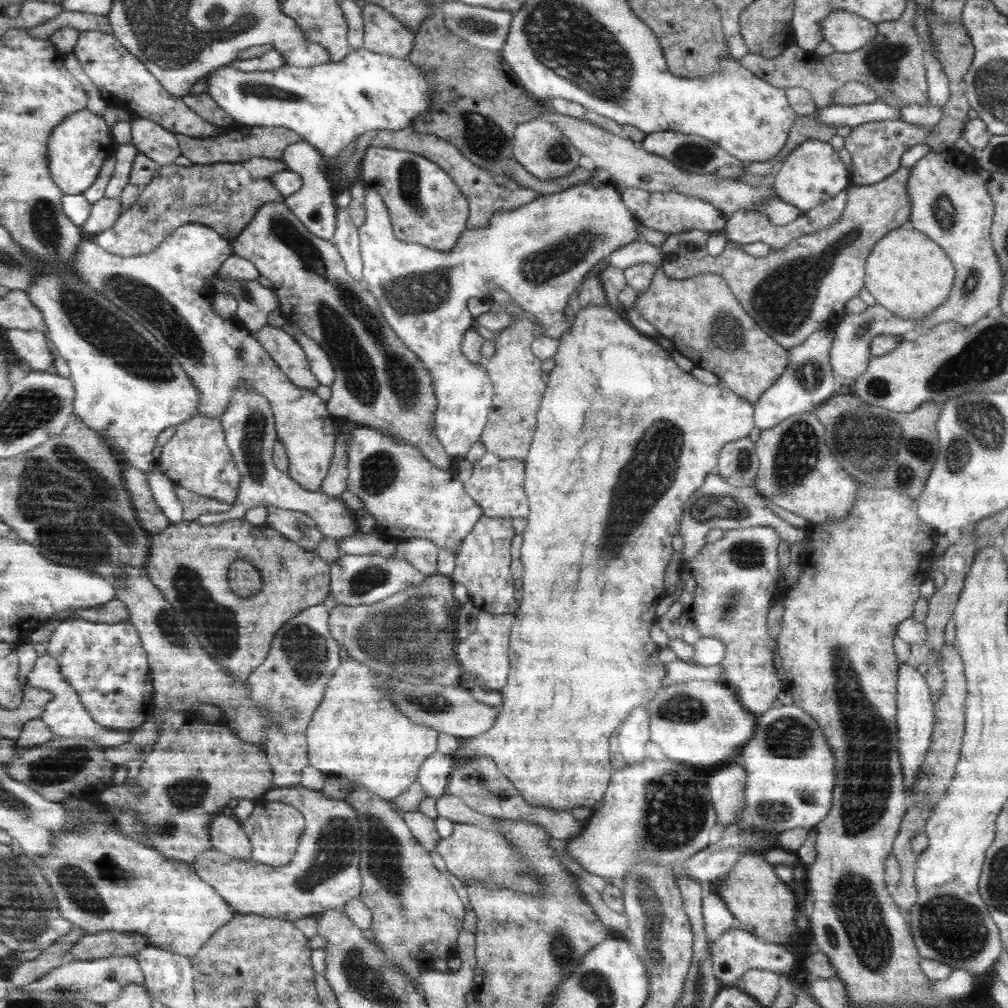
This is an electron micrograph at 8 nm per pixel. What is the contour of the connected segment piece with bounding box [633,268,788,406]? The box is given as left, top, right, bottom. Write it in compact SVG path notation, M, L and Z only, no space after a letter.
M658 268L648 289L637 296L633 309L670 340L682 356L690 358L696 367L716 374L728 389L752 406L788 364L787 349L760 330L734 298L724 278L716 274L672 280Z

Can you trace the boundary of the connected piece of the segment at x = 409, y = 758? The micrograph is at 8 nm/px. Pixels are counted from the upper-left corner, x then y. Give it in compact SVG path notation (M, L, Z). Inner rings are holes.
M351 655L342 660L326 685L323 699L314 711L305 735L308 740L310 764L328 770L327 776L344 776L344 779L363 785L384 800L391 801L417 781L422 762L437 751L437 730L414 724L389 698L392 678L358 662Z

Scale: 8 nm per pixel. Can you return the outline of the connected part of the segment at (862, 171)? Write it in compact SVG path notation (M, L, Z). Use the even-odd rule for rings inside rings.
M901 118L867 122L866 124L852 127L850 134L845 137L844 145L852 159L852 169L849 172L849 186L871 185L890 176L892 172L901 167L901 156L909 148L922 144L934 127L934 124L927 124L926 126L908 124Z

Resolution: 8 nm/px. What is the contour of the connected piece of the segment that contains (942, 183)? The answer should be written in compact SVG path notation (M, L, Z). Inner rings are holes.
M949 150L938 153L930 152L910 169L907 193L910 199L909 220L913 224L912 228L936 242L956 268L956 280L954 280L948 300L940 308L930 311L922 320L916 322L923 321L928 327L950 321L958 322L958 325L962 327L976 325L976 322L984 318L984 315L999 305L1002 288L1006 285L1004 268L998 263L998 257L991 241L991 226L995 213L993 200L979 175L978 166L970 158L963 158L960 152L955 154Z

